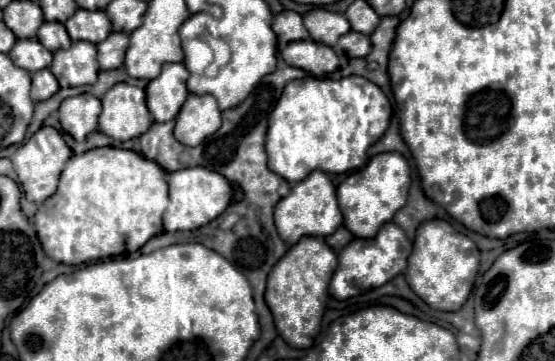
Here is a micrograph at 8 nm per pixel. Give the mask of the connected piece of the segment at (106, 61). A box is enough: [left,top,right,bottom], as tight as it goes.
[97,32,129,70]

